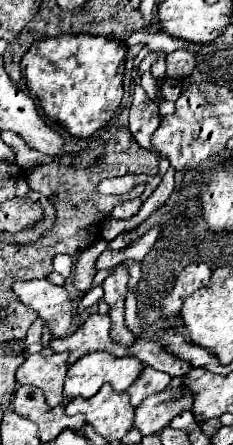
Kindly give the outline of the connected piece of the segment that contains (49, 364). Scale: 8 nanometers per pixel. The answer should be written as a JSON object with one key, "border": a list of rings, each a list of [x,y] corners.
{"border":[[[30,355],[16,371],[18,385],[32,385],[40,387],[44,391],[46,403],[50,407],[56,407],[64,399],[62,383],[66,377],[68,365],[60,357],[42,357],[42,355]]]}

